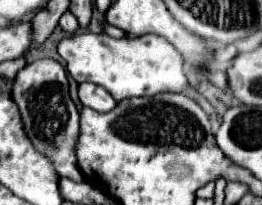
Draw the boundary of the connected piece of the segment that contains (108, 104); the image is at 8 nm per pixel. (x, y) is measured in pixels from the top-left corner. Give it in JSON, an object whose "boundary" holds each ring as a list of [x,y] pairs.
{"boundary":[[[81,83],[79,85],[79,99],[85,107],[91,107],[95,111],[111,111],[117,101],[109,95],[109,91],[105,91],[103,87],[99,85],[93,85],[93,83]]]}

